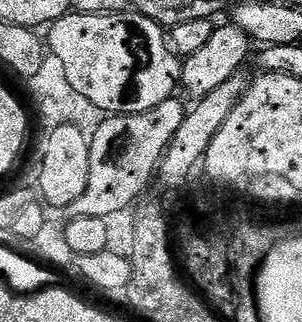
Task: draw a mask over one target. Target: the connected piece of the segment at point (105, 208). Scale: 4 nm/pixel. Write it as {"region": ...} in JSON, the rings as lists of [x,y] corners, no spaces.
{"region":[[[172,98],[164,107],[132,116],[108,115],[104,119],[107,121],[95,133],[90,133],[89,186],[85,186],[85,194],[71,205],[69,212],[72,217],[112,218],[125,211],[146,190],[183,121],[185,108],[177,101]]]}

